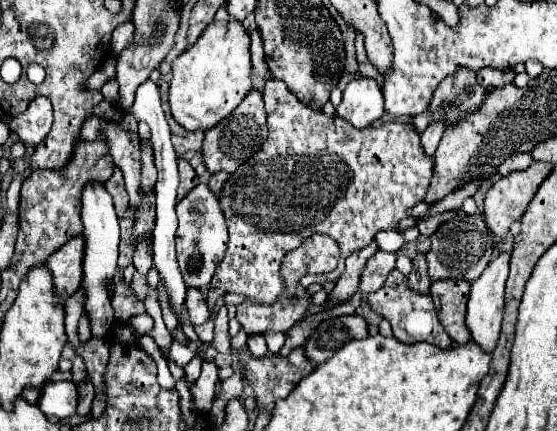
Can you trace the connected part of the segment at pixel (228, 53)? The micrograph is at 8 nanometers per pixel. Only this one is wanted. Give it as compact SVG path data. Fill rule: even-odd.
M237 20L209 24L201 38L173 62L171 74L169 110L175 122L187 132L205 132L213 128L219 120L231 114L253 88L247 30Z

